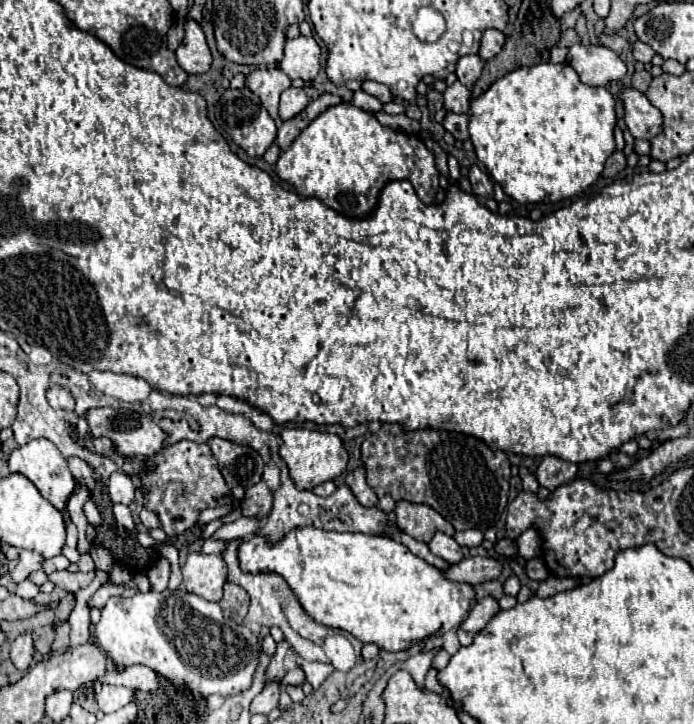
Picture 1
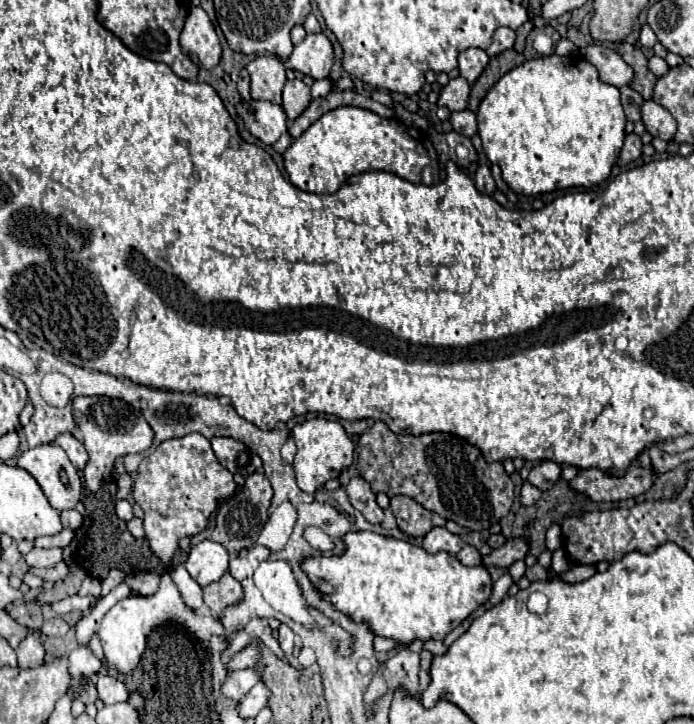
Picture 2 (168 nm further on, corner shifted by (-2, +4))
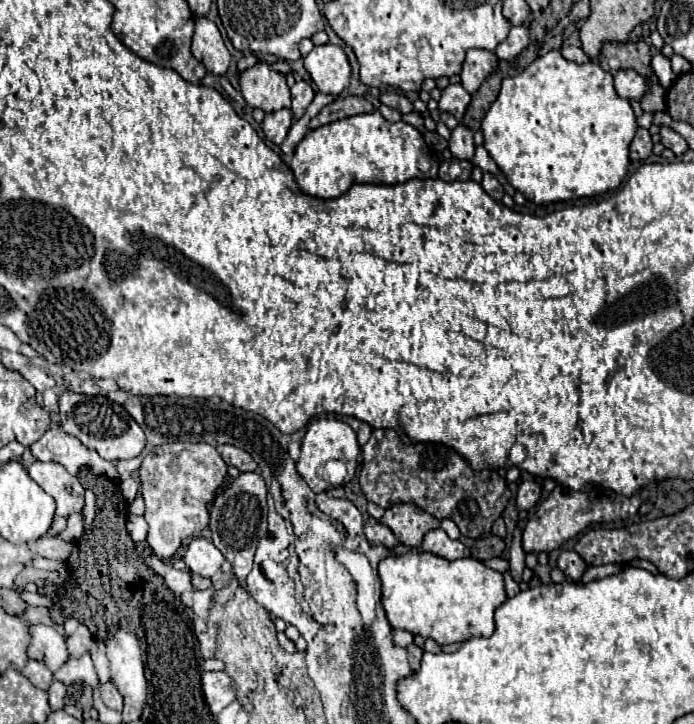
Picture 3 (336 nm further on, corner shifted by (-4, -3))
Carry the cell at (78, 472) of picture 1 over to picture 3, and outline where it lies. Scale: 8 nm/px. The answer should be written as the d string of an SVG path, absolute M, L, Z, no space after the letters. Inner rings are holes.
M62 428L46 430L46 434L38 442L34 442L30 450L42 462L54 460L62 464L72 476L76 476L86 466L94 474L110 479L120 478L114 462L102 460L94 450L86 448L78 438L66 434Z

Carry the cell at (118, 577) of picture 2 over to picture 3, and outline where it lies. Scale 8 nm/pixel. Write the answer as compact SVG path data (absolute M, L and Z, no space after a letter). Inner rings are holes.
M80 624L78 630L72 636L66 638L66 644L68 644L70 656L78 658L78 656L82 656L82 654L86 654L90 650L90 646L94 644L94 638L92 638L90 630L84 624Z

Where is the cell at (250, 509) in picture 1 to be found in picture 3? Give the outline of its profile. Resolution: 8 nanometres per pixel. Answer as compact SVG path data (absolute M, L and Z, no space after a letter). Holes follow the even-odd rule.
M258 472L240 474L230 486L226 486L212 502L210 512L210 532L214 546L232 564L238 584L246 588L246 576L254 564L254 554L260 538L268 532L268 502L266 502L266 482Z

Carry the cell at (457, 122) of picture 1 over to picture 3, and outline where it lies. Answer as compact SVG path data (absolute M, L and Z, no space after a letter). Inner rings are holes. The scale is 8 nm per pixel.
M458 124L454 130L452 130L452 136L448 140L448 148L452 152L454 158L458 160L470 160L474 156L474 140L472 140L472 130L464 124Z

